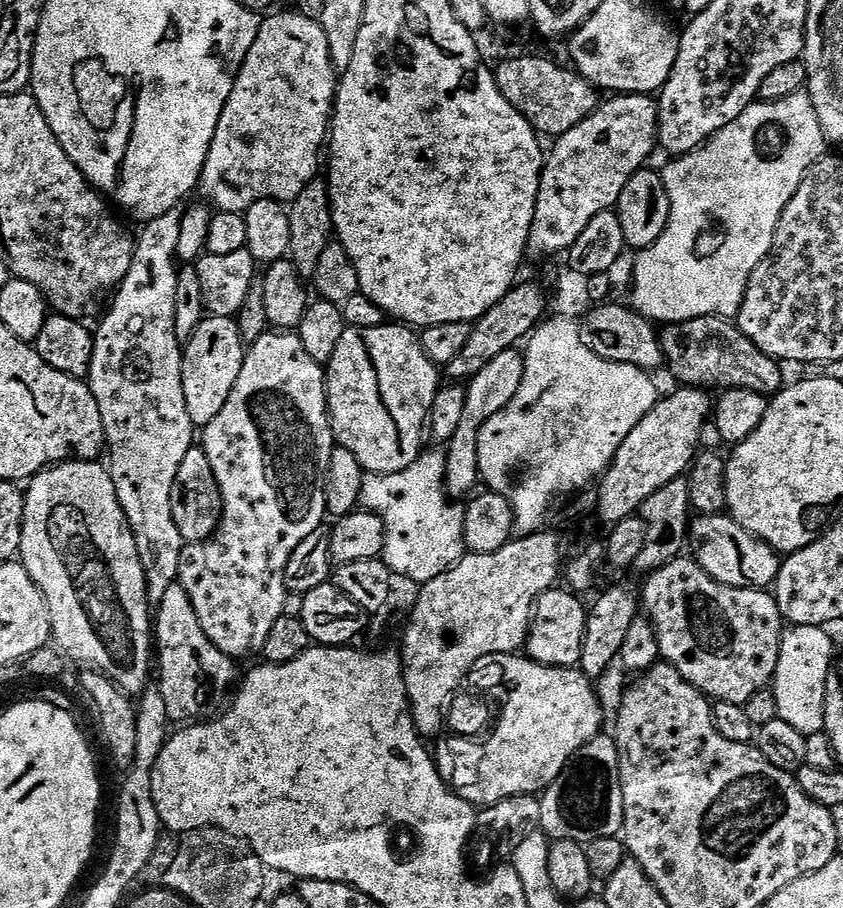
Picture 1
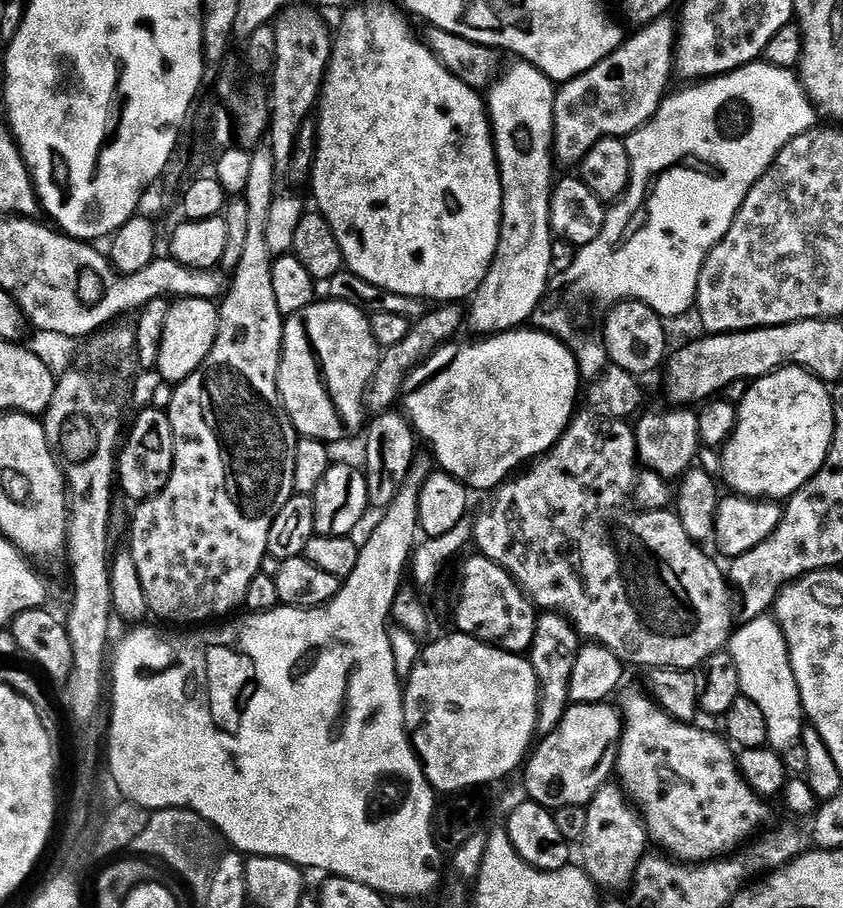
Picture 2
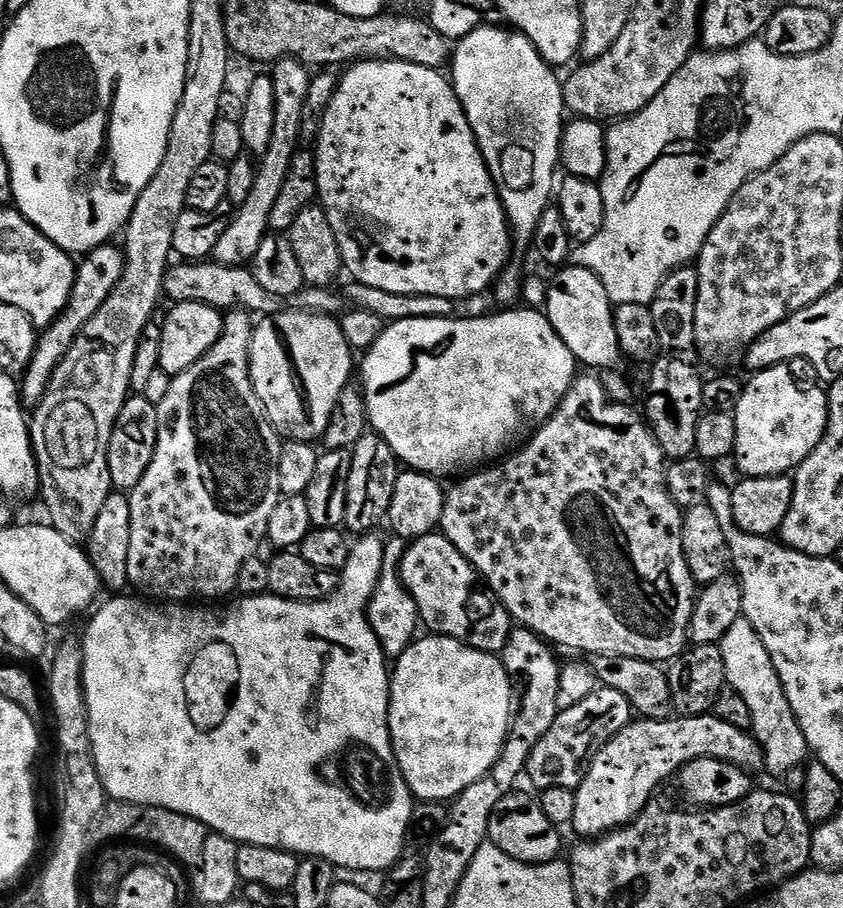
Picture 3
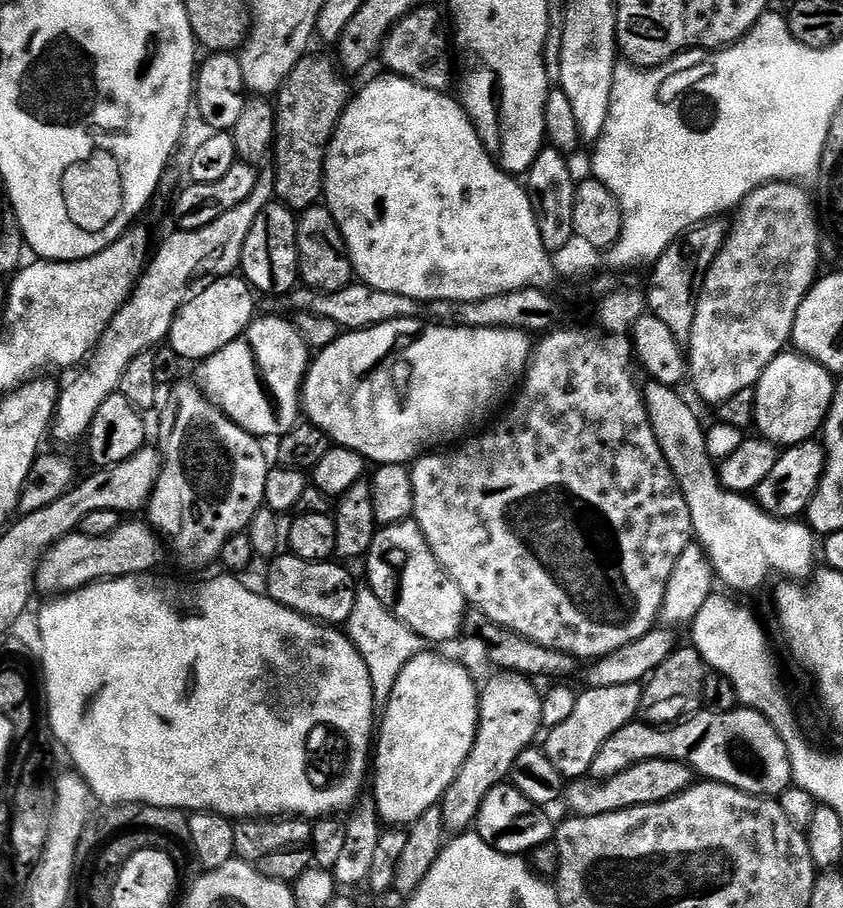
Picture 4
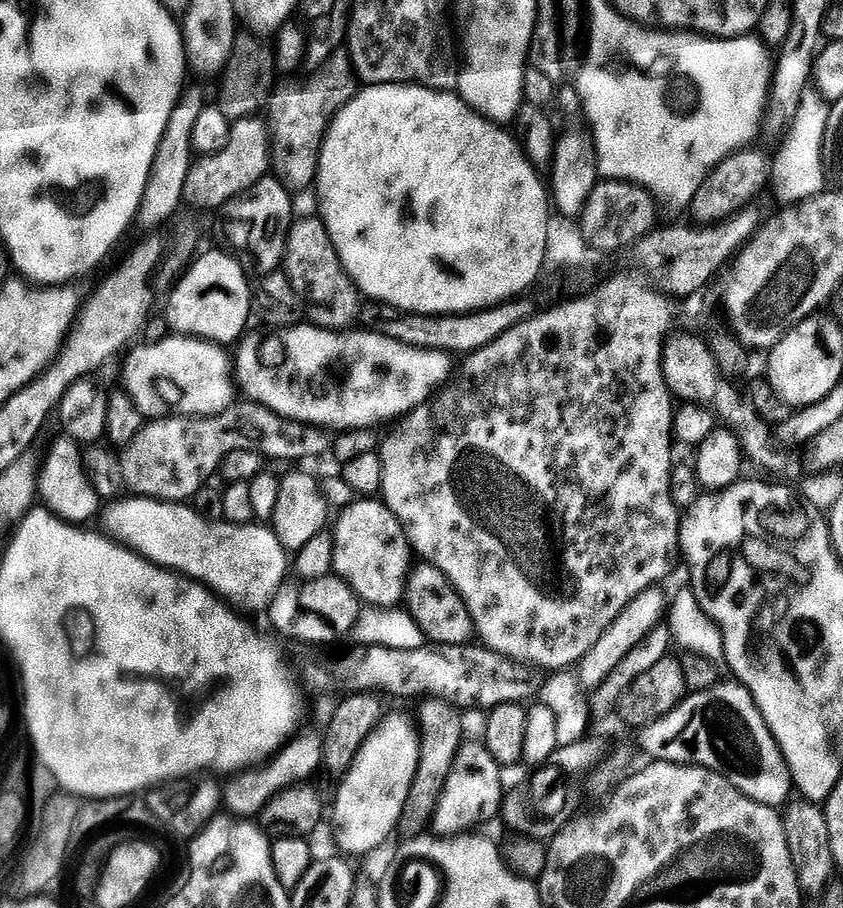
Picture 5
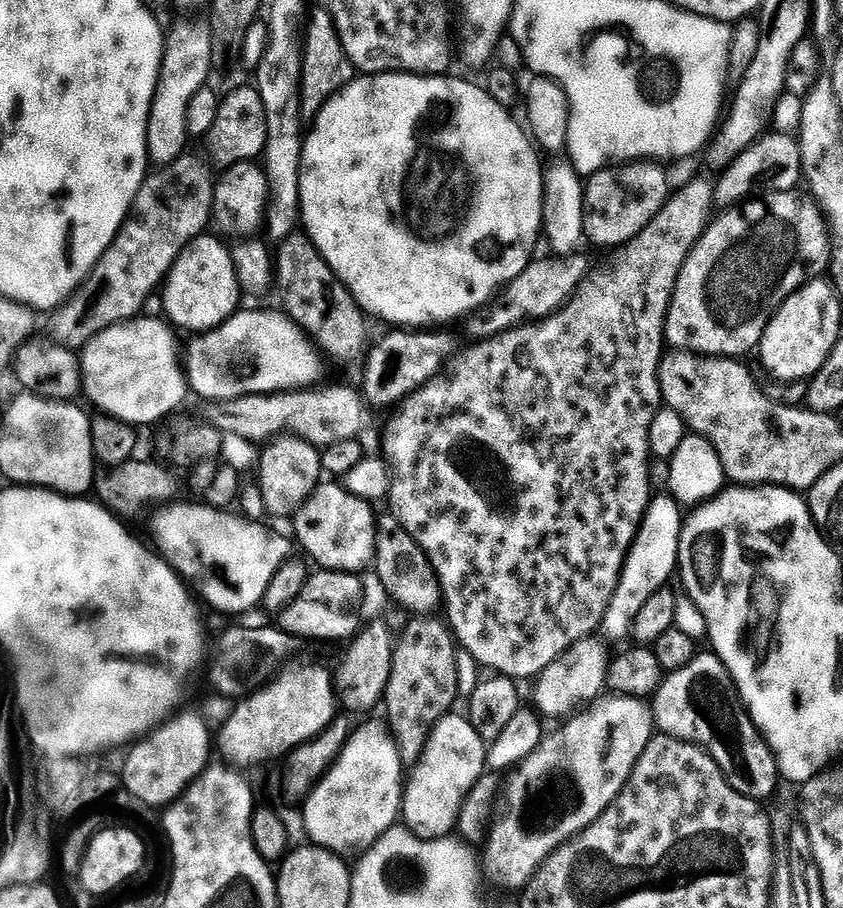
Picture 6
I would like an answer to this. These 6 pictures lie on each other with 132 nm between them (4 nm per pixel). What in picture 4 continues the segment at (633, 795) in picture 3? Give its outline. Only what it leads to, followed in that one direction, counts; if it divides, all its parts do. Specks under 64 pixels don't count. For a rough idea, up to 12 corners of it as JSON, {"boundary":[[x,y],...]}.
{"boundary":[[747,706],[665,728],[630,723],[591,775],[683,760],[697,777],[779,797],[794,780],[782,738]]}

